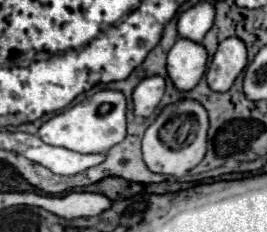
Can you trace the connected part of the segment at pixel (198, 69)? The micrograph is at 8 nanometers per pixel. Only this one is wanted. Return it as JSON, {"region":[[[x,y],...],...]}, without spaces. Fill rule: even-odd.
{"region":[[[178,39],[168,53],[168,75],[180,91],[196,87],[206,71],[208,51],[202,43]]]}

